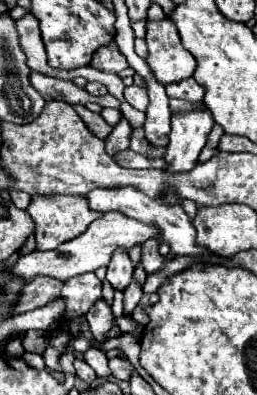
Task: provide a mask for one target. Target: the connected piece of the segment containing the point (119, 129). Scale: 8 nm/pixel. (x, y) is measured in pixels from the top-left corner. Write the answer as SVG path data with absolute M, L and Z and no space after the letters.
M123 117L117 127L111 131L111 135L105 139L105 151L111 153L111 157L115 157L117 153L129 149L129 135L131 135L131 127L127 123L127 119Z

